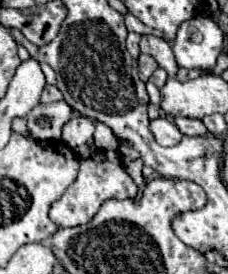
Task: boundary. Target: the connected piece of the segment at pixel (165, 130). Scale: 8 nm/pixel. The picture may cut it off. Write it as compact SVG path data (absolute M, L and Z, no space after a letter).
M168 118L150 120L150 130L152 130L152 134L160 146L174 146L182 140L182 132Z

